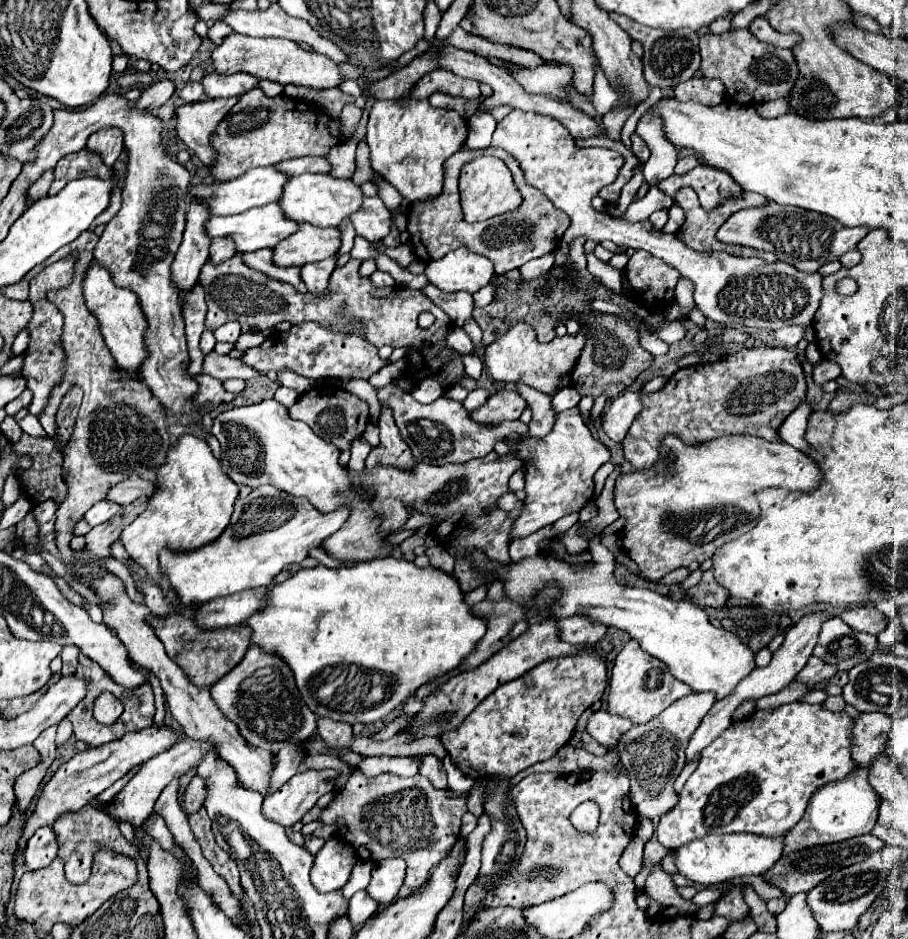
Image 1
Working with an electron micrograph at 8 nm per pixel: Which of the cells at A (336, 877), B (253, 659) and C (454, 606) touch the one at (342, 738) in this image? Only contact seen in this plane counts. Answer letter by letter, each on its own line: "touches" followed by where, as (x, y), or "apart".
A: apart
B: touches (315, 726)
C: touches (335, 719)

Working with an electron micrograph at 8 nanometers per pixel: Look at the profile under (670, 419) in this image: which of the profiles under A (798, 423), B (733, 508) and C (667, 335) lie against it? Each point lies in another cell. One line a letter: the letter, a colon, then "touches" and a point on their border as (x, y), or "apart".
A: touches (784, 420)
B: touches (701, 442)
C: apart

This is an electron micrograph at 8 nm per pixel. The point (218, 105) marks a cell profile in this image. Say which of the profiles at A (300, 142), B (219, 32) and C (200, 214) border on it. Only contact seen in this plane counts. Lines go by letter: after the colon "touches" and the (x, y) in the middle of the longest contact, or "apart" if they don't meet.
A: touches (214, 131)
B: apart
C: apart

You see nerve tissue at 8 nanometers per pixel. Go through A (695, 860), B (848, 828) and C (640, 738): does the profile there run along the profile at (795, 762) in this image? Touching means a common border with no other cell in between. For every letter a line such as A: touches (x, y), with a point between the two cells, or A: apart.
A: touches (729, 833)
B: touches (812, 795)
C: touches (669, 810)

